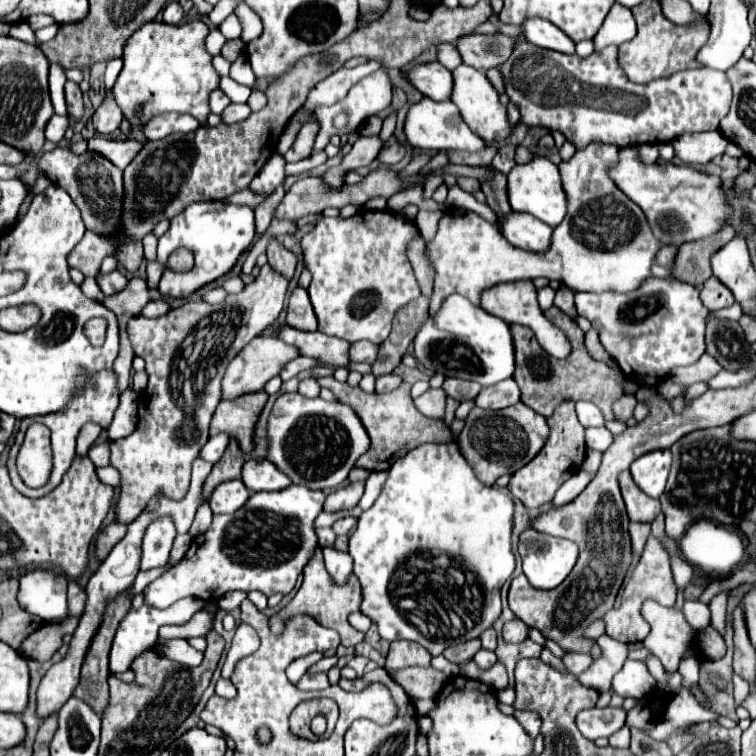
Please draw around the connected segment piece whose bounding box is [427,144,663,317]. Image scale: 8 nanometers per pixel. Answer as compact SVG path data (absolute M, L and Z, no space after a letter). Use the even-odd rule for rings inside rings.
M589 144L559 164L567 192L567 216L553 230L551 248L539 256L511 246L493 224L477 214L463 208L447 210L439 220L435 240L427 244L427 254L435 268L430 316L435 316L445 298L455 292L479 306L481 294L487 288L499 282L533 280L537 276L559 280L575 292L611 292L611 276L617 276L613 260L627 260L627 276L641 276L641 284L651 278L651 266L663 244L653 236L643 210L607 176L607 166L615 162L617 152L619 148L611 144Z

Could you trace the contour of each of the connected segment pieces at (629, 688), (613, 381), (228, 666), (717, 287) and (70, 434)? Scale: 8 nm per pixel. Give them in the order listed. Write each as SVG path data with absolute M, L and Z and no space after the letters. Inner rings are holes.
M627 660L625 666L615 674L613 678L613 690L621 698L647 698L647 692L655 688L655 680L649 674L645 662L639 660Z
M553 306L547 310L547 316L553 316L553 322L559 322L559 328L563 328L567 332L567 338L571 340L573 350L569 354L569 358L565 358L565 360L549 358L529 328L513 324L511 332L515 336L515 356L517 356L515 358L517 370L515 370L513 378L521 388L521 402L527 404L529 408L533 408L537 414L549 418L563 400L573 400L573 402L589 400L601 408L601 412L605 414L605 420L615 420L611 406L615 400L619 400L623 396L623 392L617 384L619 368L609 368L607 364L597 362L587 354L587 350L583 346L583 330L565 312L561 312L559 308Z
M239 624L237 632L235 632L235 636L233 636L231 648L229 648L229 652L227 652L227 662L223 664L221 676L223 676L223 678L231 678L233 670L235 670L235 664L237 664L241 658L253 654L257 648L259 648L259 636L257 636L257 632L255 632L251 626L247 626L247 624Z
M711 276L701 288L701 302L707 310L719 310L735 304L735 298L725 284L721 284L715 276Z
M99 372L99 376L91 378L91 384L87 384L87 388L83 388L83 392L63 410L63 412L53 412L53 414L47 414L47 416L35 416L35 418L25 418L19 426L19 432L15 436L15 444L11 448L11 454L9 454L9 460L7 460L7 468L9 468L9 474L11 474L11 482L13 486L27 498L41 498L41 496L47 496L51 490L55 490L61 482L61 478L65 476L65 472L69 470L69 466L73 464L75 460L75 440L77 440L77 434L79 430L87 424L87 422L95 422L99 424L101 428L107 428L113 420L113 414L119 406L119 394L117 394L117 388L115 388L115 374L113 372ZM33 422L41 422L45 424L49 430L51 430L51 446L53 446L53 472L51 472L51 478L49 482L43 486L43 488L29 488L29 486L23 486L19 474L17 474L17 466L15 466L15 458L17 458L17 452L21 448L21 442L23 442L23 436L27 432L27 428L33 424Z

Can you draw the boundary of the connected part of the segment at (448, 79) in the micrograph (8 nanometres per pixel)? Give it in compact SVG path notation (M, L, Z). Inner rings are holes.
M439 62L415 66L409 72L409 80L423 96L427 96L435 102L449 100L451 94L453 94L453 76Z

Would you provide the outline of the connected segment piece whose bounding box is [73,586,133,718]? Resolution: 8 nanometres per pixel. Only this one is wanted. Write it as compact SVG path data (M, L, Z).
M129 586L127 590L123 590L121 594L117 594L113 600L109 600L105 604L103 620L101 620L101 624L99 624L99 628L97 628L97 632L89 644L87 656L83 660L83 666L81 666L81 682L73 692L73 696L81 698L85 704L89 704L99 718L103 718L105 708L109 706L109 686L107 686L107 678L111 676L111 672L109 672L109 650L111 650L111 642L113 642L115 630L119 626L119 620L131 610L131 590L133 590L133 586Z

